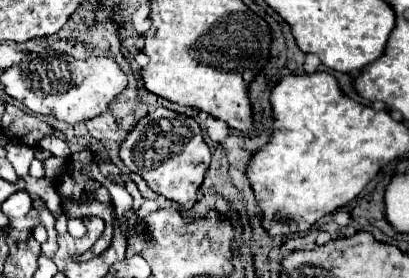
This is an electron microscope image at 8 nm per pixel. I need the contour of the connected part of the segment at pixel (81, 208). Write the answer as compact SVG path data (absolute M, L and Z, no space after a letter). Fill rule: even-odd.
M82 149L82 151L76 151L72 153L68 159L66 159L66 165L64 165L64 173L54 181L54 187L62 199L62 207L64 207L64 215L66 217L86 217L86 215L96 215L96 217L102 217L104 223L106 223L106 229L104 233L100 235L100 239L92 245L92 249L86 253L86 258L78 258L79 261L86 261L93 257L98 257L100 253L104 253L110 245L112 245L112 237L114 237L114 207L110 203L100 203L100 201L94 201L90 199L90 195L100 187L100 183L96 179L92 179L90 175L84 175L84 169L86 167L98 167L98 157L92 149Z

